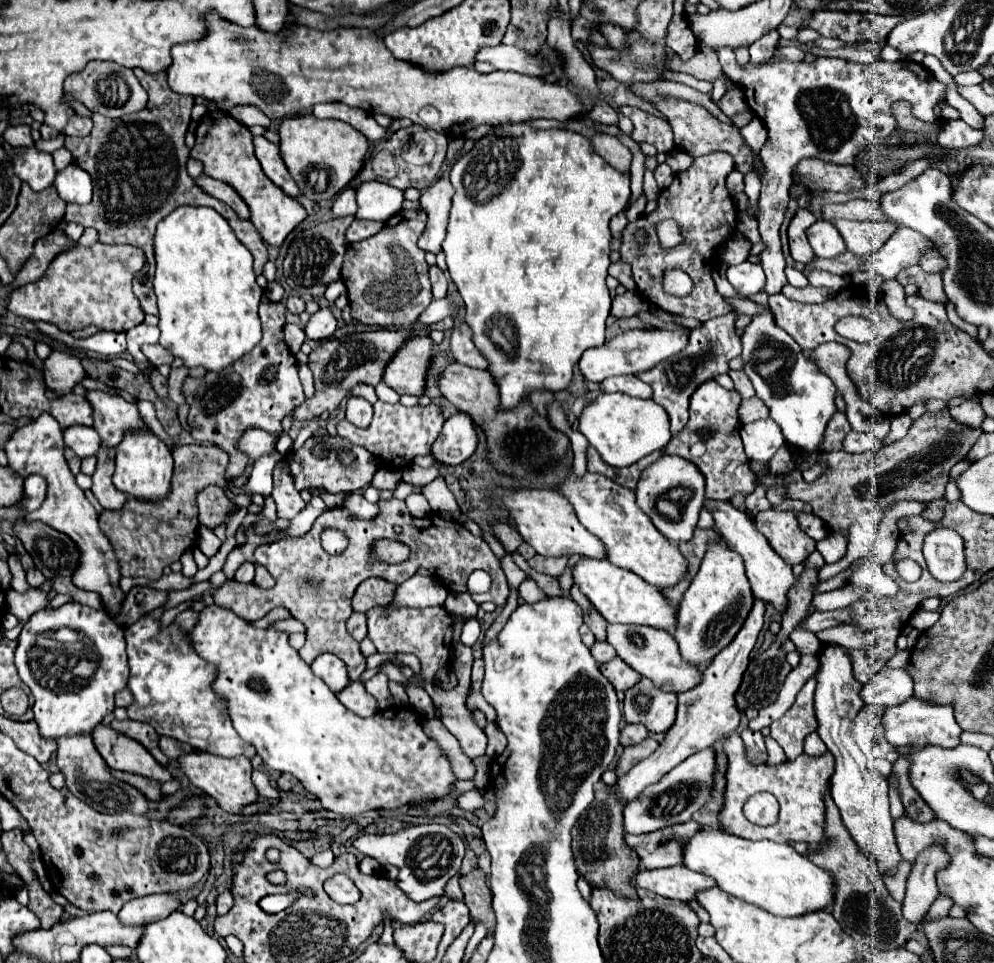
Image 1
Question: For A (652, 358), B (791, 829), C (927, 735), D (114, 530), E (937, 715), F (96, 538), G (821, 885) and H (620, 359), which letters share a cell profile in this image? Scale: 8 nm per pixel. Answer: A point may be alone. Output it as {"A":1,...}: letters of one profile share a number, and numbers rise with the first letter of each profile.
{"A":1,"B":2,"C":3,"D":4,"E":3,"F":5,"G":6,"H":1}

